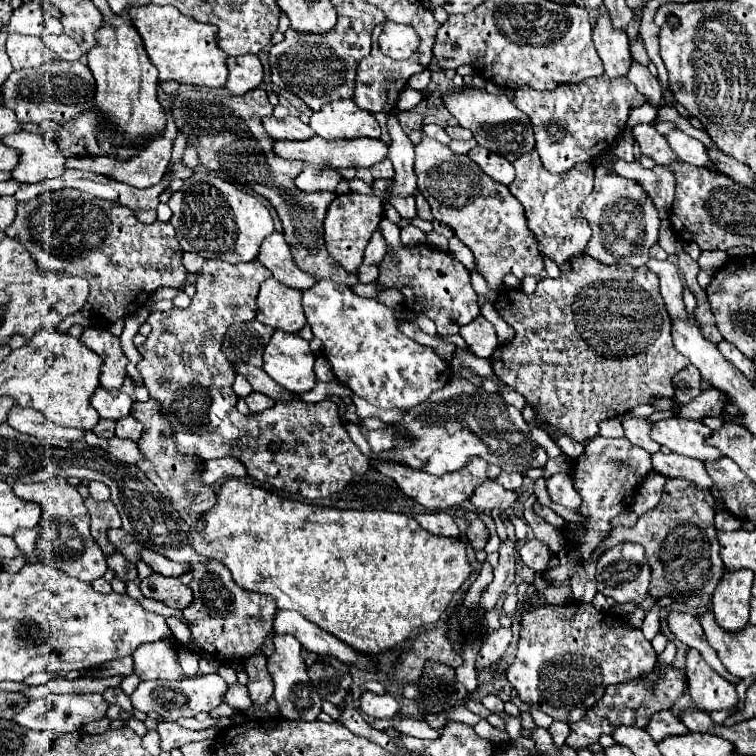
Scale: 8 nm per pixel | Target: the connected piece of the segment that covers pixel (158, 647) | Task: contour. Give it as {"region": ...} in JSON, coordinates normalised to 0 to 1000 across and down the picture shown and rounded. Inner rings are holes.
{"region":[[[221,848],[187,853],[176,866],[179,890],[187,898],[242,898],[234,866],[237,861]]]}

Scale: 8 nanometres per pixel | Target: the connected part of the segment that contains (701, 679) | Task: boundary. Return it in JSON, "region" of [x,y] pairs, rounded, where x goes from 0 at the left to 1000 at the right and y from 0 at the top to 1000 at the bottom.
{"region":[[[919,858],[909,861],[909,911],[922,938],[933,940],[954,940],[975,933],[978,922],[972,906],[967,906],[959,896],[946,890],[935,874],[930,874],[927,864]]]}

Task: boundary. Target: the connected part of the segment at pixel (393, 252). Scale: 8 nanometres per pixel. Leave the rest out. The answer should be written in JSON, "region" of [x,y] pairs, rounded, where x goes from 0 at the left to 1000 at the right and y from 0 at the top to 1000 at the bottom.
{"region":[[[562,321],[546,327],[512,327],[512,335],[501,348],[499,377],[504,385],[530,385],[536,393],[536,409],[565,417],[575,427],[578,440],[585,444],[607,440],[607,433],[636,417],[634,390],[623,380],[618,356],[604,343],[599,343],[597,335],[573,329]]]}

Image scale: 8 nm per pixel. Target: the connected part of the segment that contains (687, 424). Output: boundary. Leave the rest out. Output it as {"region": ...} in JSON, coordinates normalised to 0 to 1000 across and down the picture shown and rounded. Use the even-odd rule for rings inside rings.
{"region":[[[885,552],[864,560],[861,581],[872,589],[885,591],[890,599],[925,607],[925,610],[946,610],[956,604],[951,594],[935,586],[940,567],[927,557],[911,557],[901,552]]]}

